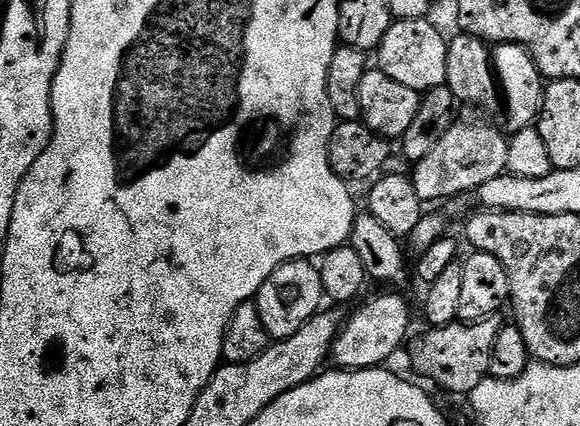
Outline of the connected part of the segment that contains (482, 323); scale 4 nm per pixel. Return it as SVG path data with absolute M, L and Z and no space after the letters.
M480 318L475 322L453 322L433 327L428 330L432 332L426 333L421 340L411 341L413 366L434 383L441 384L446 391L467 397L478 382L489 379L491 358L502 331L498 321L496 318Z

